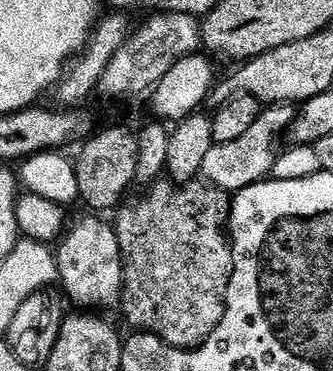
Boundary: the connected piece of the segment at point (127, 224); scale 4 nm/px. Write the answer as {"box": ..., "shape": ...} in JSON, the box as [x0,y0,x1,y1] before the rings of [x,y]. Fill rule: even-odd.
{"box":[114,180,232,349],"shape":[[[157,180],[147,187],[146,192],[148,192],[148,198],[142,199],[137,206],[121,205],[115,215],[117,218],[116,222],[114,221],[114,229],[118,236],[120,255],[124,265],[124,296],[122,299],[124,318],[133,326],[131,328],[133,331],[156,334],[172,347],[195,349],[214,332],[214,328],[218,326],[224,315],[224,299],[228,296],[228,285],[232,275],[232,243],[227,231],[228,217],[232,211],[232,198],[229,191],[219,190],[211,182],[203,180],[193,180],[183,184],[173,184],[168,180]]]}

